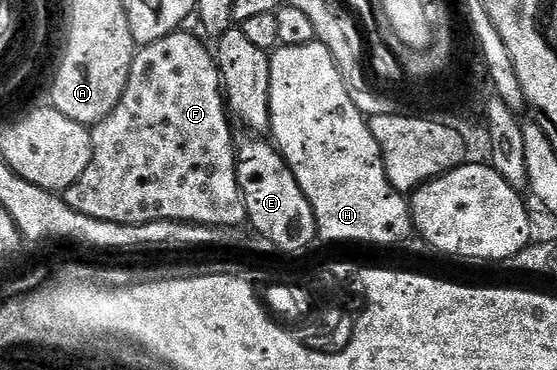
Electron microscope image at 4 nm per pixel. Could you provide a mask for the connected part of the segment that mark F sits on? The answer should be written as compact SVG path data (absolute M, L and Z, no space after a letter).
M179 30L168 34L164 38L160 38L156 42L151 44L143 44L134 53L134 61L130 67L130 73L128 74L128 82L124 86L124 94L120 98L120 102L116 106L116 110L112 110L112 114L108 114L108 118L104 118L99 124L93 125L91 131L91 162L87 166L87 169L83 173L78 175L78 179L71 185L69 189L64 192L64 199L68 206L72 206L72 210L76 210L80 214L84 214L88 218L100 218L104 222L116 222L117 224L147 224L148 222L180 222L181 224L203 224L209 228L236 228L247 223L246 218L246 207L242 201L242 191L238 185L238 179L236 178L236 166L238 165L238 158L236 155L236 139L230 133L230 124L232 125L231 117L228 115L228 109L226 107L226 97L222 90L222 75L218 72L218 61L216 59L215 53L210 52L193 36L192 33L186 32L187 30Z

